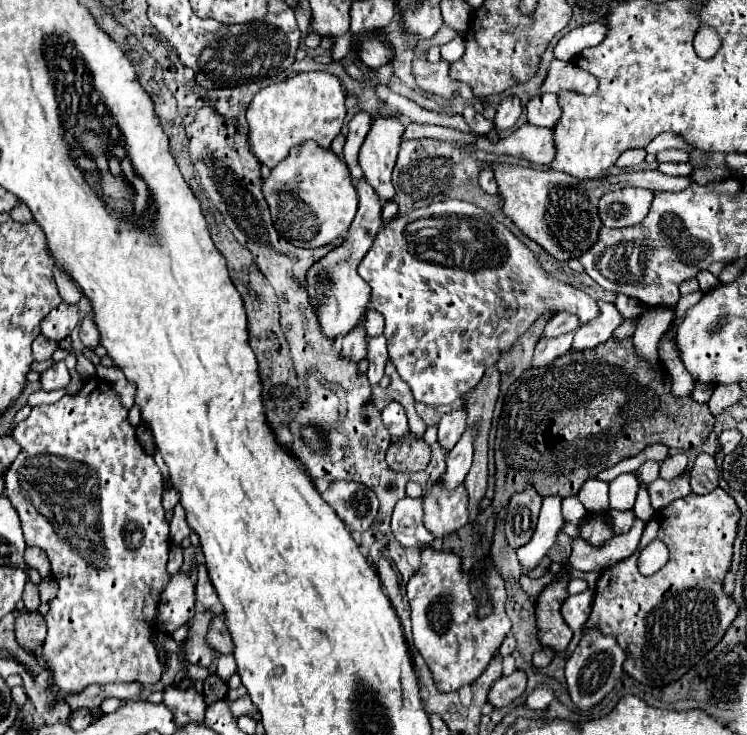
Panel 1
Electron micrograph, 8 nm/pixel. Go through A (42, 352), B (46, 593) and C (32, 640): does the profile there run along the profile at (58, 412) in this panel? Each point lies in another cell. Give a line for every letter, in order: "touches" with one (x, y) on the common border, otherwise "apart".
A: apart
B: touches (56, 589)
C: touches (46, 630)

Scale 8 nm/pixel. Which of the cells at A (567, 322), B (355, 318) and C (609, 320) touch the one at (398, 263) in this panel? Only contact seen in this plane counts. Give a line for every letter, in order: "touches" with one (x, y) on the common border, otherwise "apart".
A: touches (571, 313)
B: touches (359, 264)
C: touches (596, 317)

